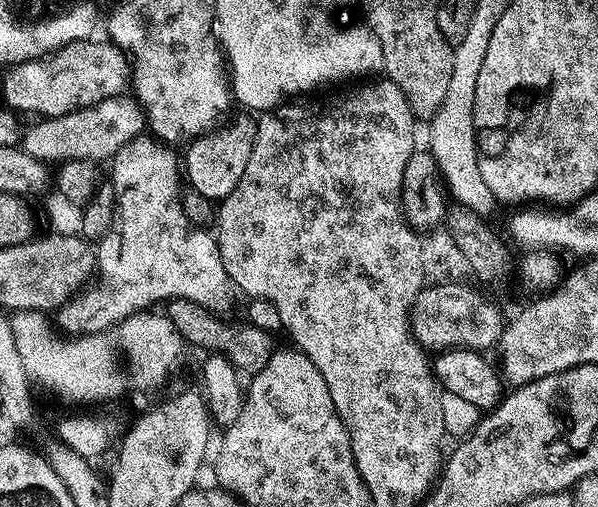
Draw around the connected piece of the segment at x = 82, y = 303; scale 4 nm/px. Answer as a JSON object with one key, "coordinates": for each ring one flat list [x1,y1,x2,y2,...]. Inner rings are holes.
{"coordinates":[[134,137,129,143,125,143,114,152,109,167,109,179,113,189,113,220,111,221,107,233,95,243,95,271,105,284,100,287,96,281,90,282,84,289,78,291,72,299,61,304,55,312,57,318,56,326,62,327,64,334,69,337,83,337,88,333,103,333,109,323,116,325,125,319,128,315,134,315,136,311,143,311,152,308,154,305,160,304,162,301,170,299,186,299,187,301,195,301,195,305,203,305,203,309,215,311,218,313,226,313,233,307,233,295,235,296,235,288,233,282,229,279,227,269,223,269,223,257,219,257,219,249,217,248,216,238,204,227,194,227,191,221,187,221,187,217,181,208,181,198,179,196,179,186,177,187,177,175,179,179,179,159,172,155,170,148,166,144,158,141,156,138]]}

